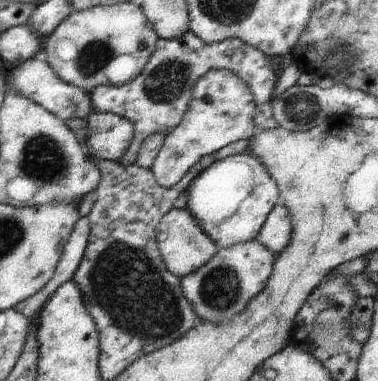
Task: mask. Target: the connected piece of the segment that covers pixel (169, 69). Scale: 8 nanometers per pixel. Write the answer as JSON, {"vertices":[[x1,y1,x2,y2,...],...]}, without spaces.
{"vertices":[[188,30,180,38,171,41,158,39,154,52,137,77,123,85,116,83,114,85,98,85,89,92,94,111,112,113,126,118,134,127,130,146,116,162,125,167,134,165,140,145,149,134,161,132,166,136,170,131,173,131,189,109,188,105,194,84,212,69,231,70,248,85,255,104,256,129,269,131,278,128,279,124,274,120,272,106,272,100,276,97,275,84,279,71,277,61,267,57,261,50,251,47,243,40,226,39,213,45,207,45]]}

